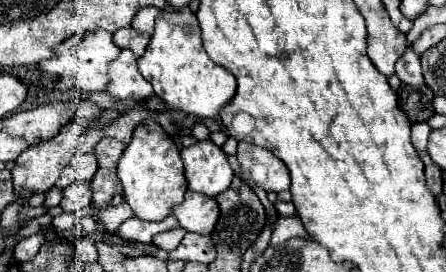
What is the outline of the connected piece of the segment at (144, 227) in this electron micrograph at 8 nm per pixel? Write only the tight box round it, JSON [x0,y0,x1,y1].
[117,214,179,244]

